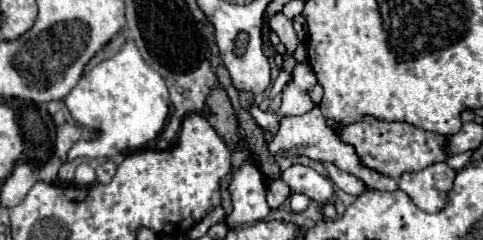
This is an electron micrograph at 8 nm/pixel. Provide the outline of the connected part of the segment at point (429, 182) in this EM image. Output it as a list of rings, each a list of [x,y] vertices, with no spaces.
[[[434,163],[422,171],[404,173],[398,179],[398,187],[414,201],[414,205],[426,213],[440,211],[452,187],[456,171],[446,163]]]

